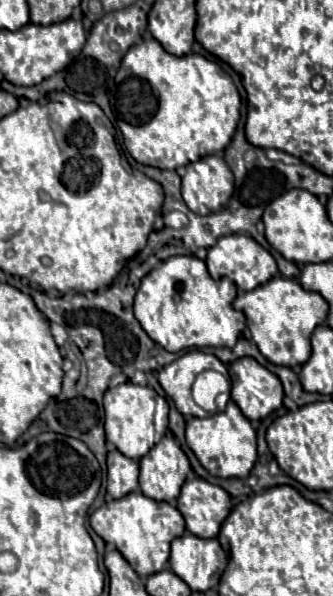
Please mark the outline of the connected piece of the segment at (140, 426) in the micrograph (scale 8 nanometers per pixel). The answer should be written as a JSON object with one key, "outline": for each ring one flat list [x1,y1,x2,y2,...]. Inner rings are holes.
{"outline":[[127,381,117,387,109,387,105,391,103,407,105,407,105,435,107,435,107,439,123,455,129,455,131,459,139,461,143,455,147,455,149,449,155,443,159,443,159,439,162,439,168,430,169,405,149,385,143,387,143,385,135,385,131,381]]}

